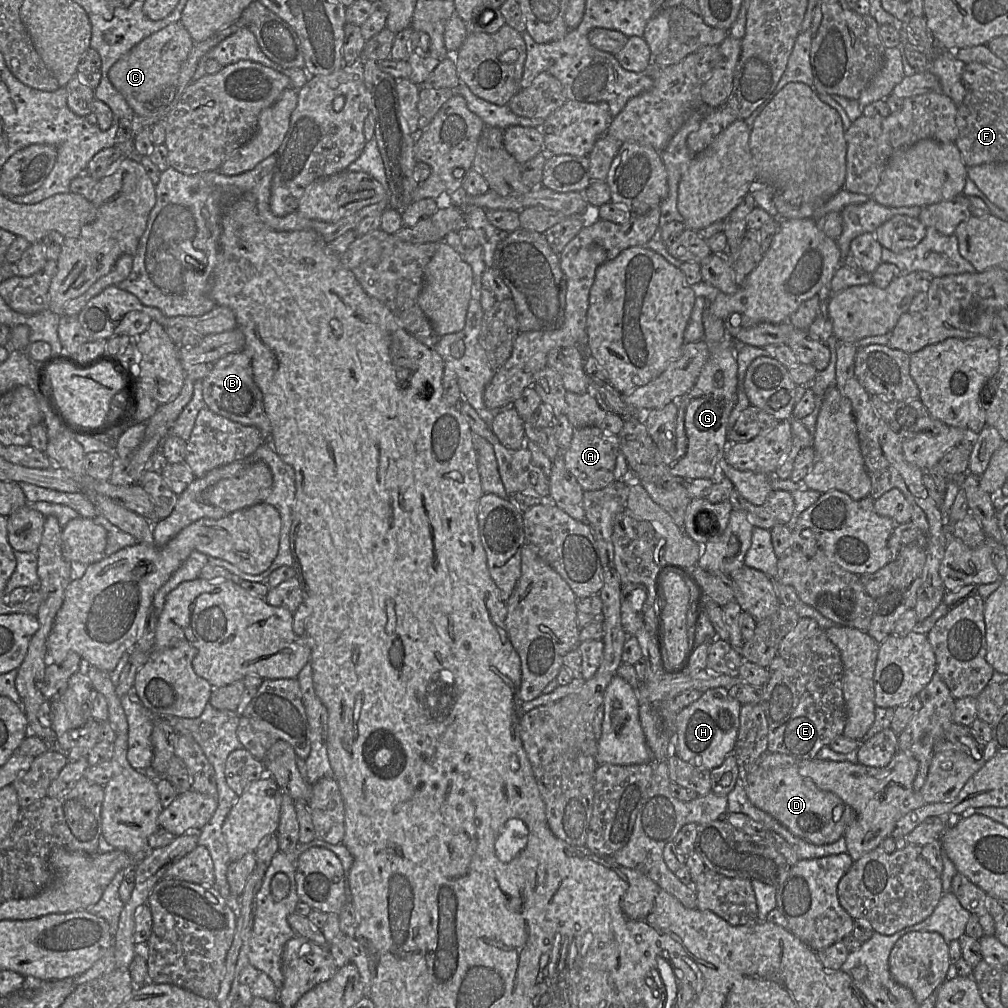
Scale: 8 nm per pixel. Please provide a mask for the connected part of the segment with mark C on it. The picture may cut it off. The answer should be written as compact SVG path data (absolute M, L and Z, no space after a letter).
M180 21L151 34L117 60L109 70L109 79L135 114L149 114L144 106L163 87L173 84L194 41Z

